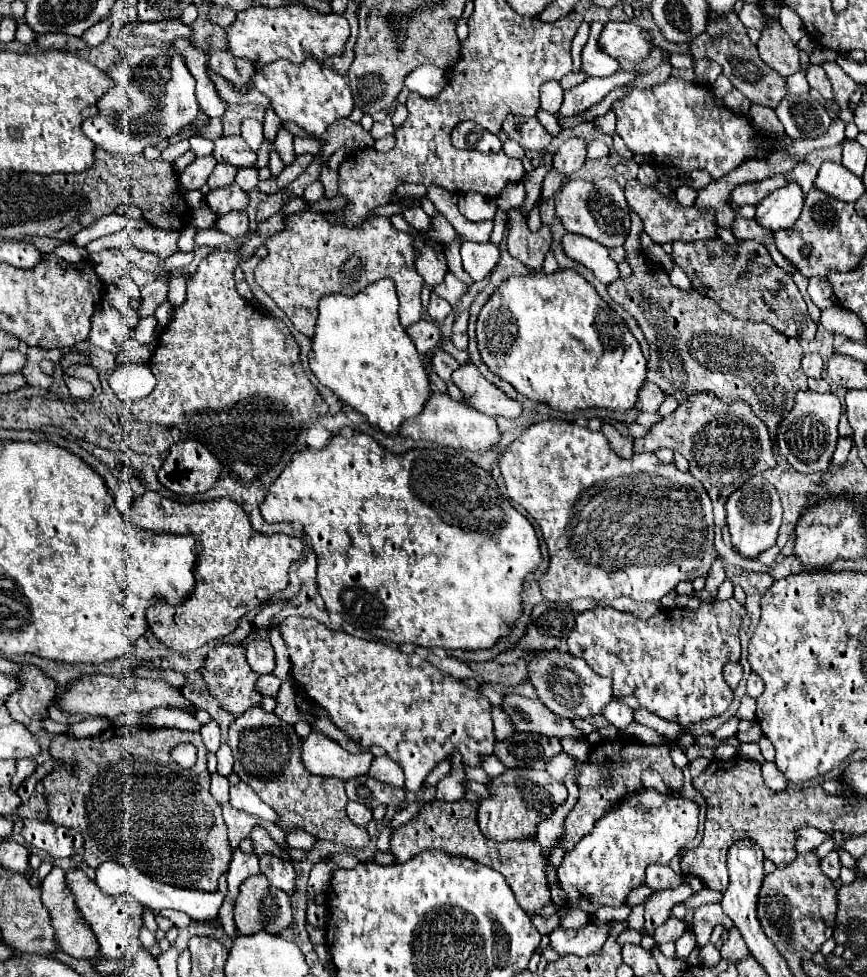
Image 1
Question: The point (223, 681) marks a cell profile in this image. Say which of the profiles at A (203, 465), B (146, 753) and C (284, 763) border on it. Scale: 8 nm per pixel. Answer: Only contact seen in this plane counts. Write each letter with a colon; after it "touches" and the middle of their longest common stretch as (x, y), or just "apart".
A: apart
B: apart
C: touches (246, 710)

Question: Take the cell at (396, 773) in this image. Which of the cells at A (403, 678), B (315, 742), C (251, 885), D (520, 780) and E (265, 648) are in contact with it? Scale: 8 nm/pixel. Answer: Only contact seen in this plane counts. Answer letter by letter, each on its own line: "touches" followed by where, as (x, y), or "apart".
A: touches (400, 767)
B: touches (370, 765)
C: apart
D: apart
E: apart

